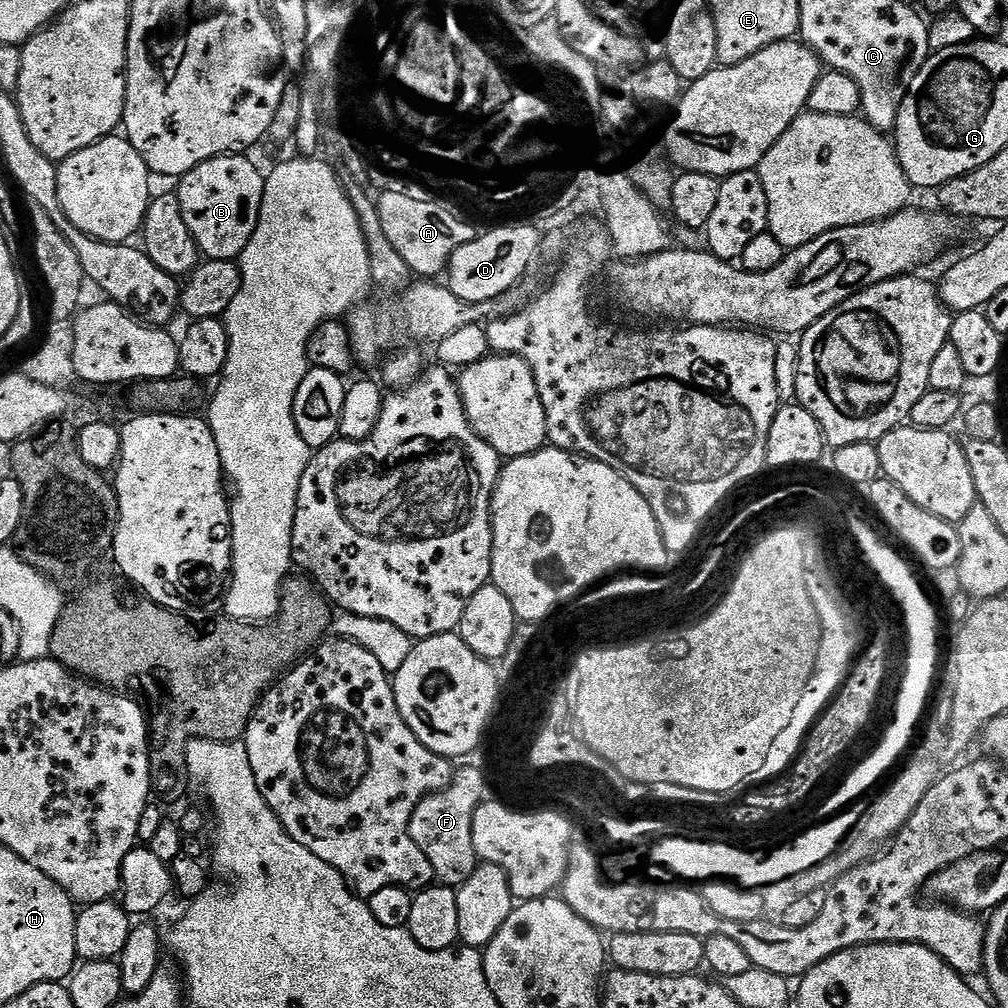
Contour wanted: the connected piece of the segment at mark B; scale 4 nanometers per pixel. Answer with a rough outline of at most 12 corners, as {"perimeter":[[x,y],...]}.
{"perimeter":[[244,154],[179,177],[182,218],[209,260],[254,234],[265,173]]}

